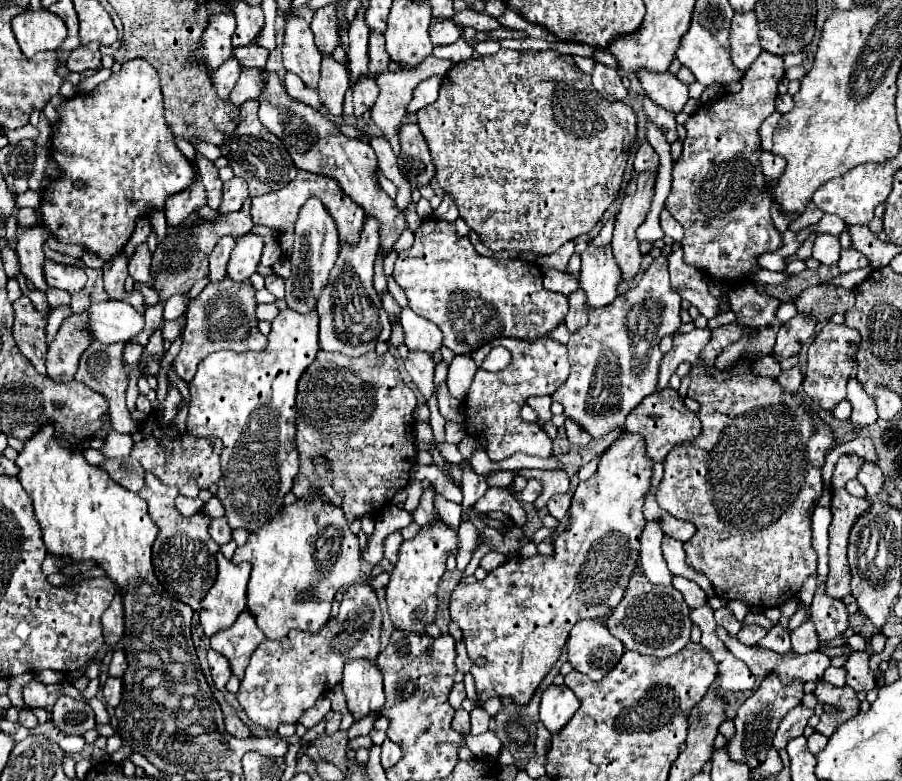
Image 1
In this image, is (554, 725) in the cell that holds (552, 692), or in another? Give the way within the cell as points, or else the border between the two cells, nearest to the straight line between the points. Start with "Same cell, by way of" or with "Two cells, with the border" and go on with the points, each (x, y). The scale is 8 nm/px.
Same cell, by way of (552, 718)

